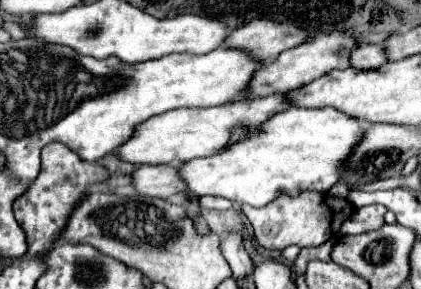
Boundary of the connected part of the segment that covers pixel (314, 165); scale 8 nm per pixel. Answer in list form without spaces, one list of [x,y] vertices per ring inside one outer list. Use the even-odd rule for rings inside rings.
[[[288,108],[222,152],[180,164],[178,172],[196,196],[222,196],[250,206],[264,206],[278,192],[328,192],[338,182],[338,170],[366,128],[364,120],[354,120],[332,108]]]

